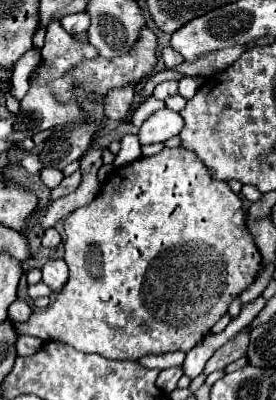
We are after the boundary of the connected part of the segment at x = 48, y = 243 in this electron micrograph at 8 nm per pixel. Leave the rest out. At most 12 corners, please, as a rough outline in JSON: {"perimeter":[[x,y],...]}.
{"perimeter":[[47,229],[43,247],[59,247],[61,235],[57,229]]}

